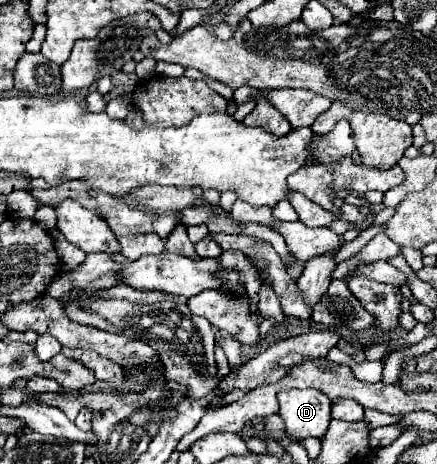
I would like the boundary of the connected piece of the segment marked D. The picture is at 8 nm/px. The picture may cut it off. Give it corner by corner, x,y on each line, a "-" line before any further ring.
316,388
286,390
278,396
280,418
284,420
286,434
292,442
306,438
322,438
330,422
330,398

